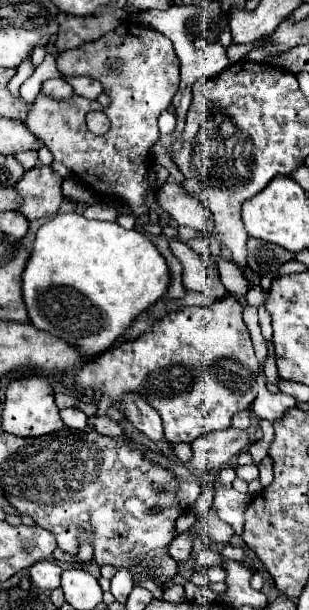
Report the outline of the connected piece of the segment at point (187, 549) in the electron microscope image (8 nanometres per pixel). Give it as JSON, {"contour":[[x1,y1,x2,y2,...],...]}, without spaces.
{"contour":[[194,528,188,530,188,532,184,532,184,534,180,534,178,538,174,538,172,544,170,544,170,548,168,548,168,552,170,552,170,556,176,562,182,562,182,560,186,560,190,556,192,544,194,544]]}

